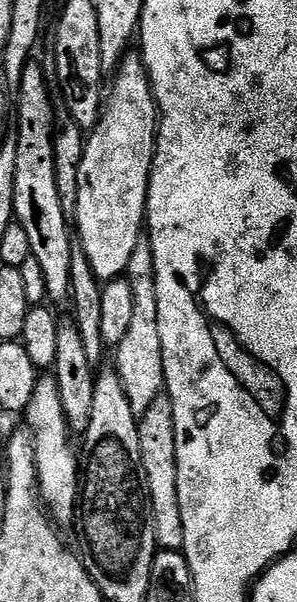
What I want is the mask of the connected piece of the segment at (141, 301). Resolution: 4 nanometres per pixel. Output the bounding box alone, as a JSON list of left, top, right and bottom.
[115,239,166,414]

